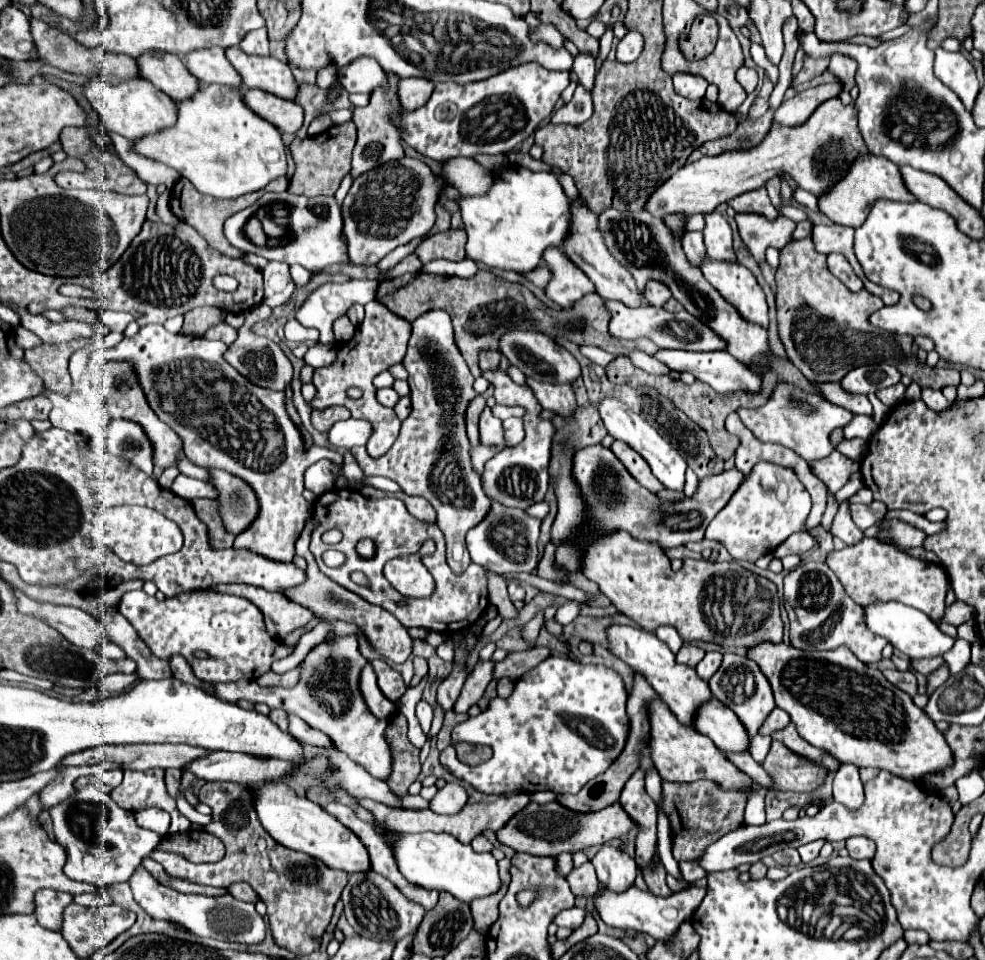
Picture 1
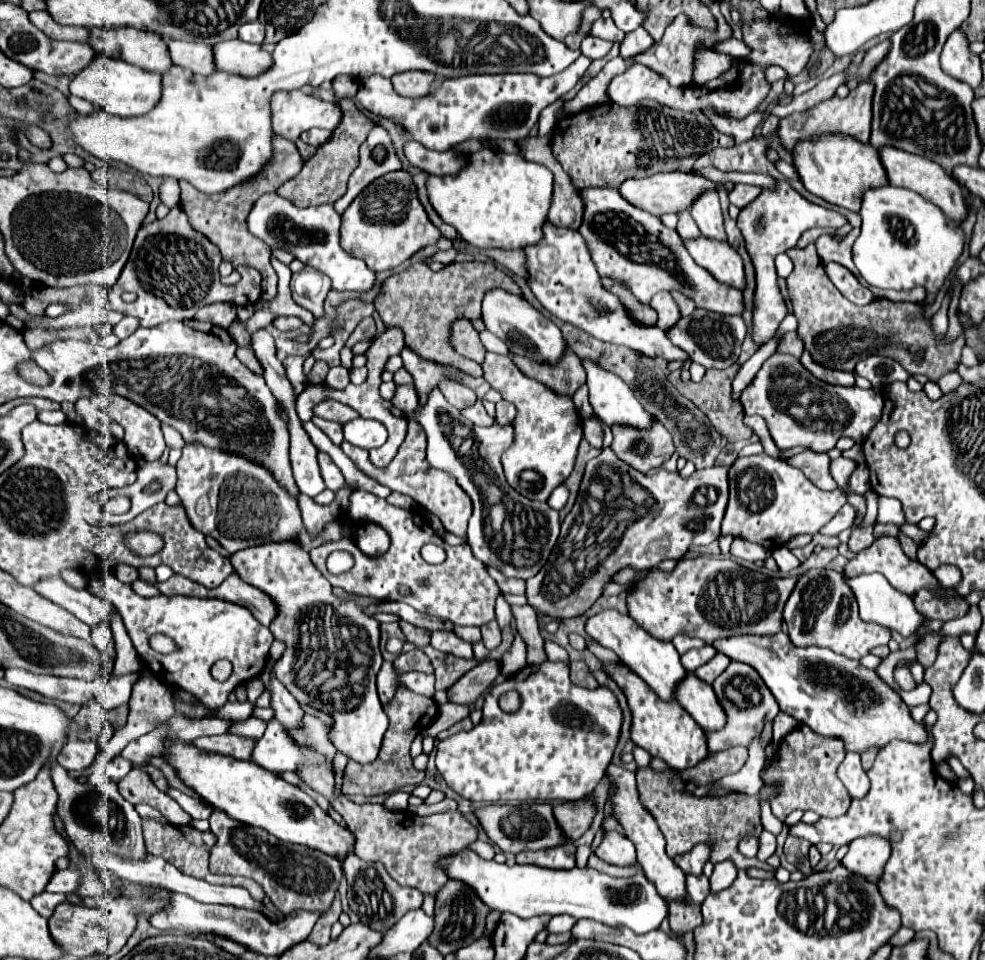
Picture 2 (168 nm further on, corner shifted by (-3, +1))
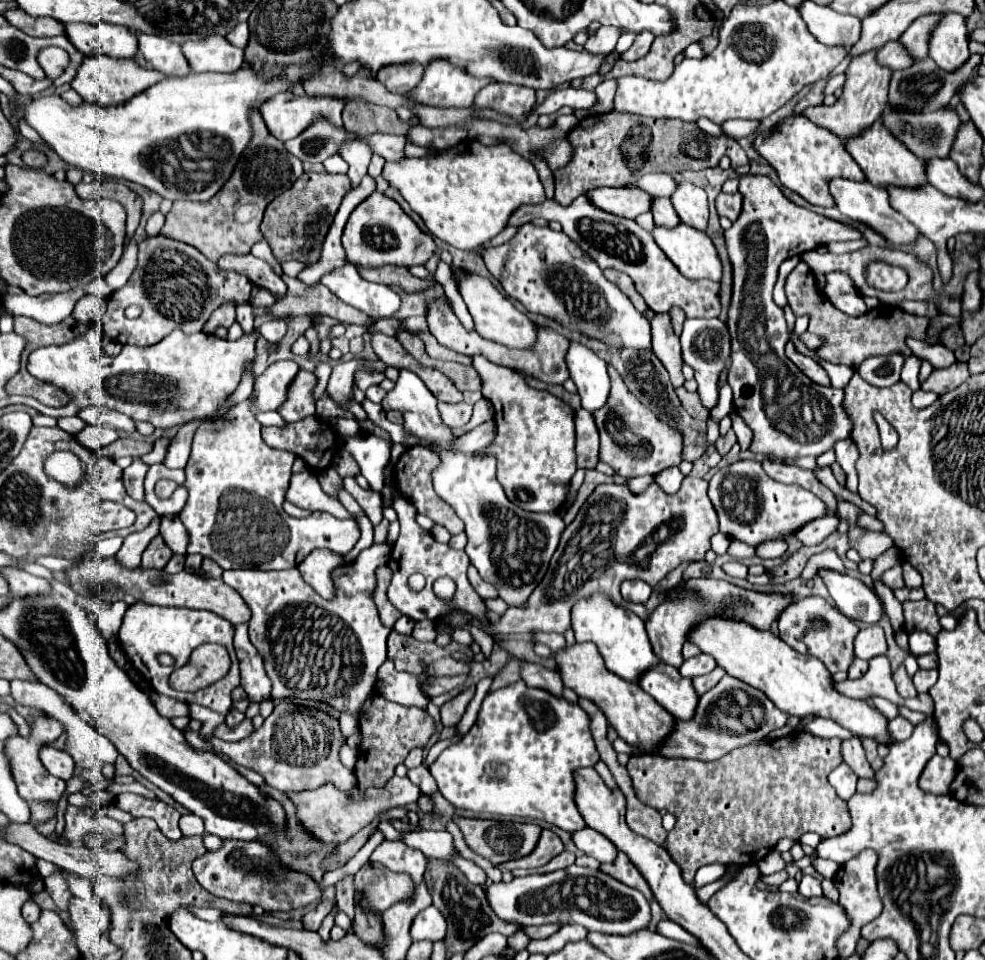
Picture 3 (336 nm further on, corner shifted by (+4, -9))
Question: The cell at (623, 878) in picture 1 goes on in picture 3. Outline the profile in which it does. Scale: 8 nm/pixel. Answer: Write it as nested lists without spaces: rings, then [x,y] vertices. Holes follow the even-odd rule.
[[[591,828],[577,830],[571,834],[571,838],[581,852],[597,858],[599,862],[613,862],[617,856],[617,848],[613,846],[613,842],[607,840],[603,834],[591,830]]]

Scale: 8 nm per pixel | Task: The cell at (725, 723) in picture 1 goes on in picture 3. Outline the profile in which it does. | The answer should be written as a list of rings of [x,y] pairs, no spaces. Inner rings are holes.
[[[659,662],[639,676],[639,686],[675,718],[691,718],[695,714],[699,696],[693,690],[691,678],[681,676],[675,666]]]

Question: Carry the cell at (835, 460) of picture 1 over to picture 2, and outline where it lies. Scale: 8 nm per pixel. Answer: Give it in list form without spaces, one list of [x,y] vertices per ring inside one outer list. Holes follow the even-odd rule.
[[[800,452],[788,460],[792,466],[800,468],[810,482],[814,482],[820,490],[834,490],[838,488],[836,480],[830,474],[830,458],[828,454],[818,454],[818,452]]]

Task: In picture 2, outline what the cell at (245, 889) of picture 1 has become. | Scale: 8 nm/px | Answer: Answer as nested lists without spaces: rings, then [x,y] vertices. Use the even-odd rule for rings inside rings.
[[[144,820],[144,840],[146,840],[146,848],[150,854],[160,854],[164,860],[172,862],[178,870],[182,870],[184,874],[190,874],[194,878],[202,878],[206,882],[212,884],[228,884],[228,886],[242,886],[250,892],[250,896],[258,902],[262,902],[264,898],[264,890],[262,886],[258,886],[254,880],[250,878],[234,878],[234,876],[214,876],[208,872],[208,860],[210,860],[210,850],[216,844],[216,836],[208,830],[208,832],[200,832],[194,830],[190,826],[162,826],[150,820]]]

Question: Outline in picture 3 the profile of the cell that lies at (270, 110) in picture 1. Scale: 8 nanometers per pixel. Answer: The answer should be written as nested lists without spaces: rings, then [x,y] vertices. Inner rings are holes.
[[[289,92],[275,94],[273,98],[265,100],[259,108],[269,132],[285,142],[289,138],[295,138],[315,114],[327,114],[327,118],[335,118],[335,122],[341,120],[345,100],[333,98],[333,96],[293,96]]]

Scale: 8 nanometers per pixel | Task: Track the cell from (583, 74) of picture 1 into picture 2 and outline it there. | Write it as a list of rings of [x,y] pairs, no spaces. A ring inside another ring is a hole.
[[[586,36],[582,40],[582,54],[590,60],[598,60],[598,58],[604,58],[612,48],[612,42],[608,40],[602,40],[602,38],[596,38],[596,36]]]

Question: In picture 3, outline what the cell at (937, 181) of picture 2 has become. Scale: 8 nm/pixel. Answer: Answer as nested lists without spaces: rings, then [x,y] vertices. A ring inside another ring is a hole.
[[[875,120],[861,134],[847,138],[845,148],[861,166],[865,178],[875,186],[885,186],[887,182],[895,186],[923,186],[923,182],[927,182],[923,178],[923,162],[911,150],[907,150],[907,146],[903,146],[881,120]]]

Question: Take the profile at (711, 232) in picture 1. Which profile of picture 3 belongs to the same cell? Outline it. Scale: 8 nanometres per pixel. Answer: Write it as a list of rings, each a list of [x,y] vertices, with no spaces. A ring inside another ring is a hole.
[[[669,174],[677,182],[677,190],[671,194],[671,204],[679,218],[689,226],[697,226],[697,230],[707,228],[709,208],[707,208],[707,194],[699,186],[687,182],[681,174]]]

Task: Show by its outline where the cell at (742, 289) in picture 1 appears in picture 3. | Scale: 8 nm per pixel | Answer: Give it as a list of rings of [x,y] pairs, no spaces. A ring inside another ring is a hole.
[[[683,222],[673,228],[655,224],[651,236],[683,276],[691,280],[721,280],[721,262],[715,254],[711,238],[703,230],[697,230]]]

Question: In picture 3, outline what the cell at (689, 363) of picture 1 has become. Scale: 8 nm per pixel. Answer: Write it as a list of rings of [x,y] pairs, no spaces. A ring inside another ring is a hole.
[[[523,224],[511,242],[487,248],[483,252],[483,262],[501,282],[503,290],[511,298],[517,298],[529,312],[549,316],[561,326],[579,330],[607,346],[651,346],[649,322],[635,310],[619,286],[603,276],[597,262],[567,238],[567,234],[535,224]]]

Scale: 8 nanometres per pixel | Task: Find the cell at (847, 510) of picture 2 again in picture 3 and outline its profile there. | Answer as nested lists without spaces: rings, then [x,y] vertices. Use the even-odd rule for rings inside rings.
[[[823,516],[823,518],[815,518],[811,522],[807,522],[805,526],[801,526],[799,530],[795,530],[795,538],[799,538],[805,546],[815,546],[819,542],[823,542],[829,534],[833,534],[837,530],[839,518],[835,516]]]

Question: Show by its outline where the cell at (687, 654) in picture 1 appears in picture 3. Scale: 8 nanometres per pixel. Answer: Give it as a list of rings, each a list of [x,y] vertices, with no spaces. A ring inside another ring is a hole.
[[[699,654],[699,656],[693,656],[689,660],[683,662],[683,666],[679,668],[679,672],[687,678],[695,678],[695,676],[703,676],[703,674],[709,674],[713,668],[717,666],[715,658],[709,656],[709,654]]]

